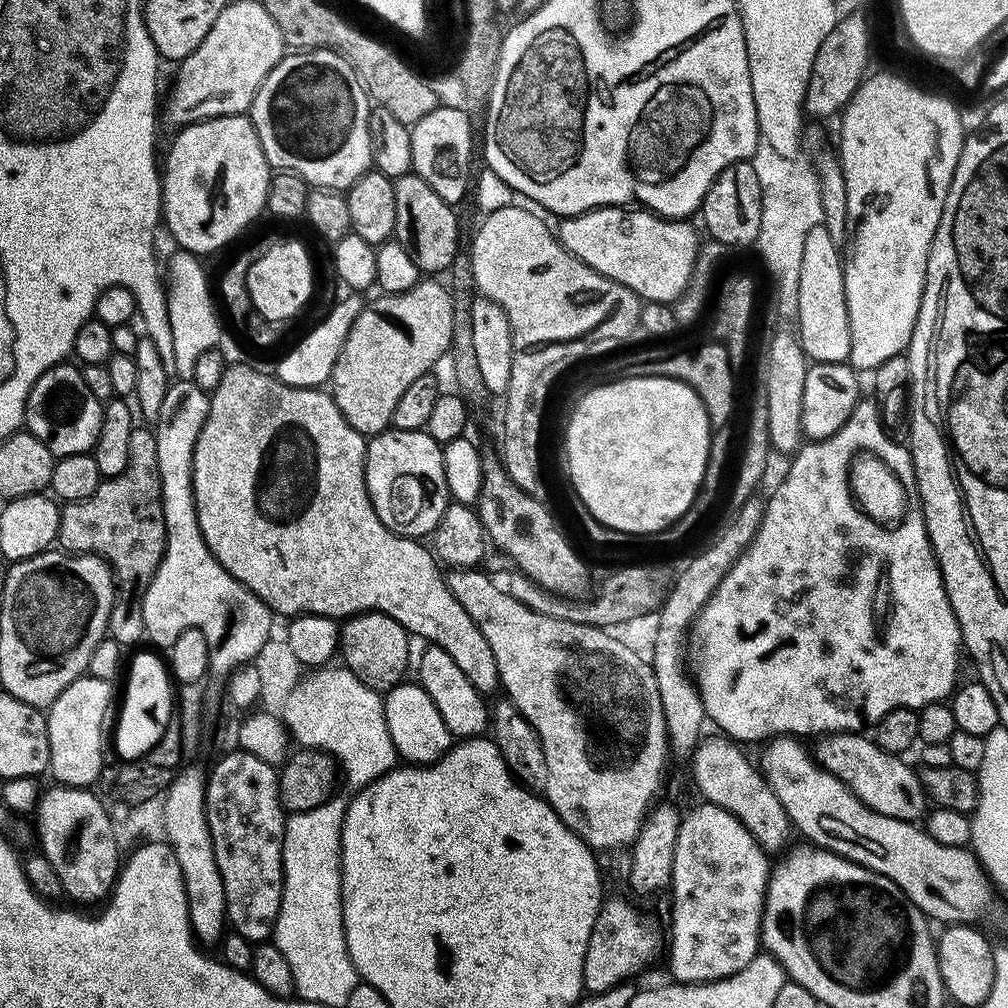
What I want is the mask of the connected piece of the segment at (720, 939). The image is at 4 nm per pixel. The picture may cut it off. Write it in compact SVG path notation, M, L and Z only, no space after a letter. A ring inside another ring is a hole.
M700 802L697 808L683 813L678 838L674 842L674 870L672 871L672 933L666 936L666 956L668 952L668 968L672 971L671 979L677 984L709 984L715 980L725 980L728 976L738 974L761 951L760 927L764 917L764 899L768 893L770 875L769 853L755 840L754 834L742 824L738 817L710 803Z

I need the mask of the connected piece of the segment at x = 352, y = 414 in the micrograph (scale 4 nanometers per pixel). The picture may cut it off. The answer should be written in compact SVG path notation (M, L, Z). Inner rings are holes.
M421 278L410 290L405 292L389 292L387 294L377 295L377 300L372 300L361 307L358 318L354 318L354 326L350 326L350 334L346 334L346 342L342 346L342 350L338 354L338 358L334 362L334 370L332 371L332 378L330 381L330 393L334 402L338 406L338 410L346 418L346 422L358 431L365 438L376 438L381 435L380 432L385 427L386 429L392 423L392 415L394 414L394 406L398 406L398 398L402 398L402 393L408 389L409 386L423 376L429 375L435 362L442 354L449 351L451 346L451 294L449 289L439 284L439 279L436 278Z

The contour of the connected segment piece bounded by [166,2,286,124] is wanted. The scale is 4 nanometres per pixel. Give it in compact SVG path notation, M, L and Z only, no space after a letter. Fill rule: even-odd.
M230 2L222 14L218 14L214 26L210 26L210 34L202 38L202 46L198 46L198 50L191 52L185 60L179 61L166 102L176 104L176 100L180 100L180 112L188 116L189 124L247 113L270 70L274 70L276 63L284 59L284 44L286 48L286 38L282 30L278 30L278 22L274 22L263 2ZM184 72L188 72L192 80L196 80L196 72L204 72L204 76L208 76L208 88L196 80L196 88L188 88L188 92L184 92ZM204 96L208 96L208 100L204 100ZM200 100L204 100L204 104L200 104Z

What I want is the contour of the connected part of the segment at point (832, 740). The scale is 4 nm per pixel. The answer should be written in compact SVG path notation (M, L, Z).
M830 732L815 741L814 759L834 778L838 778L864 805L886 818L909 822L925 819L930 808L919 771L907 764L907 759L882 750L867 735L859 732Z

